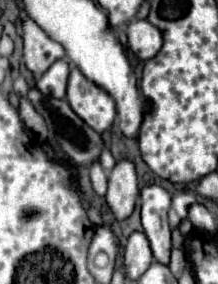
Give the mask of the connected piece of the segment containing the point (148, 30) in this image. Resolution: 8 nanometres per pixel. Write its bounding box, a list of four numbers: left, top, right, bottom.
[127,20,163,60]

